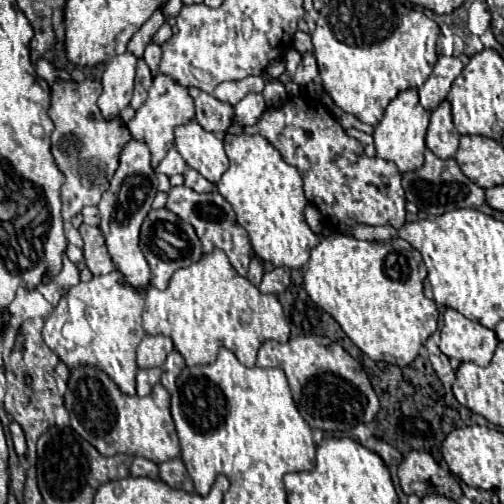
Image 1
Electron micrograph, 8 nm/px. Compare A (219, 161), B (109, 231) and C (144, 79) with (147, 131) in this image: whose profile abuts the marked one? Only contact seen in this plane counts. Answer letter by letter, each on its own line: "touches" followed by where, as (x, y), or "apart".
A: touches (177, 125)
B: touches (148, 149)
C: touches (147, 95)

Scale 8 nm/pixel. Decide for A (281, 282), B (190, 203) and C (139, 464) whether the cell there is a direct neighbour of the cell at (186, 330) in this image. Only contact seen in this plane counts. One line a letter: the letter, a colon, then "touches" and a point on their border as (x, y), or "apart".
A: touches (267, 293)
B: touches (227, 260)
C: apart

